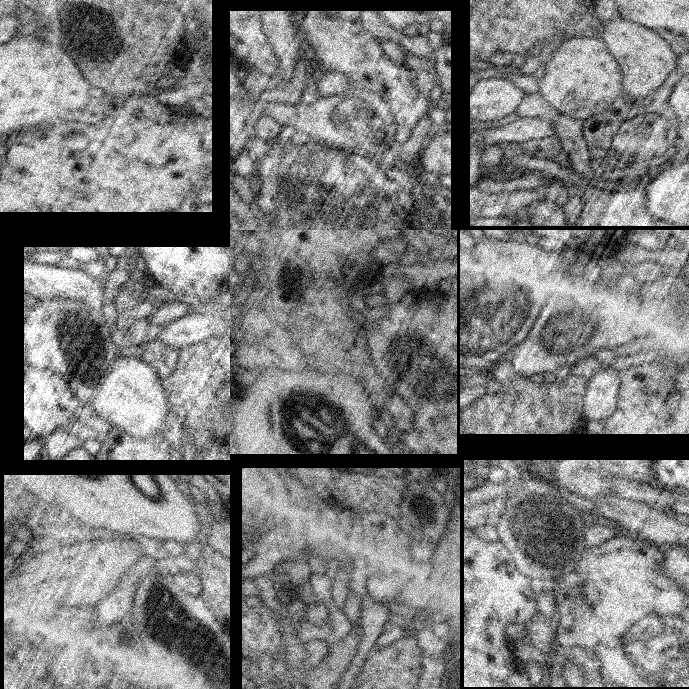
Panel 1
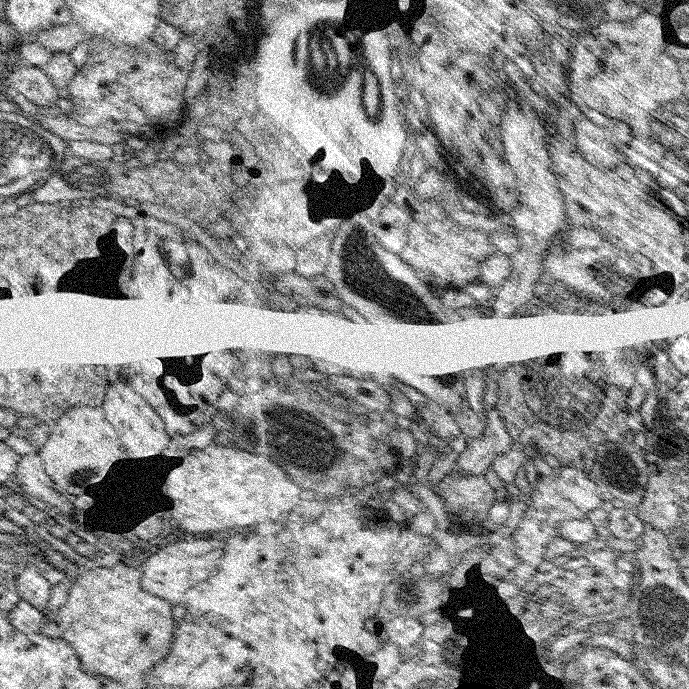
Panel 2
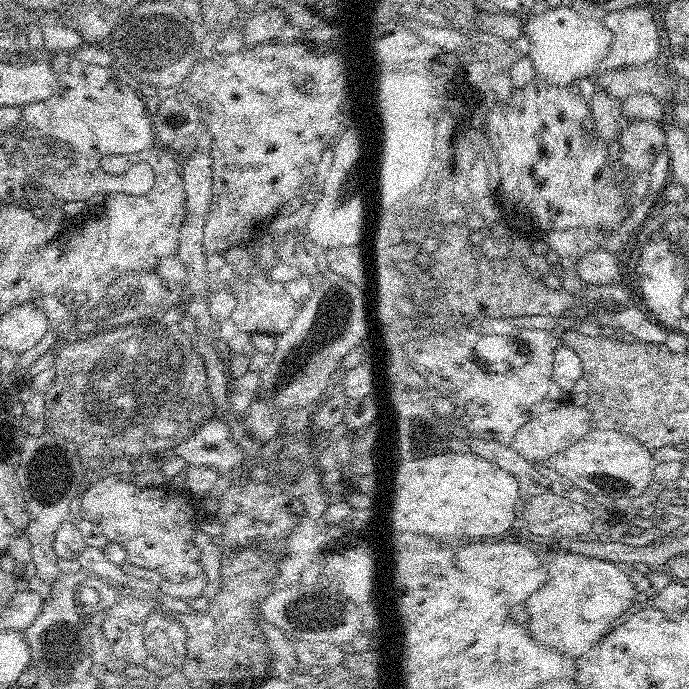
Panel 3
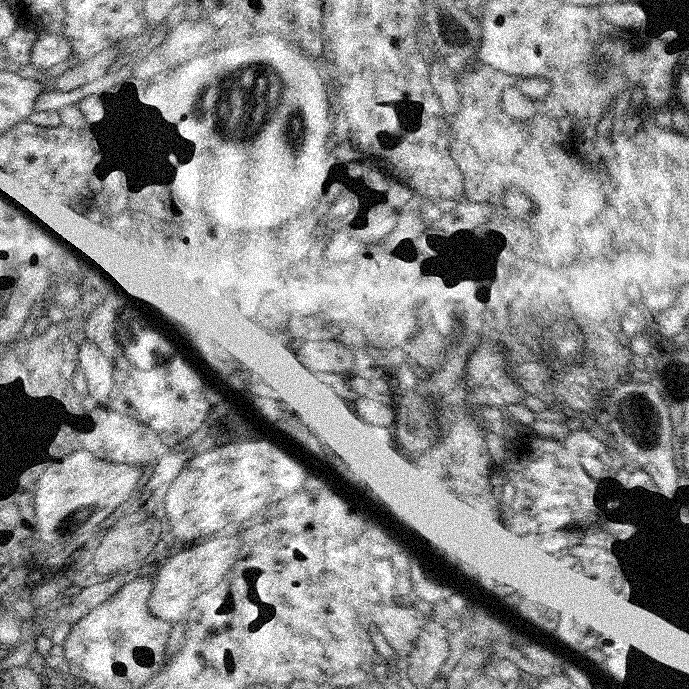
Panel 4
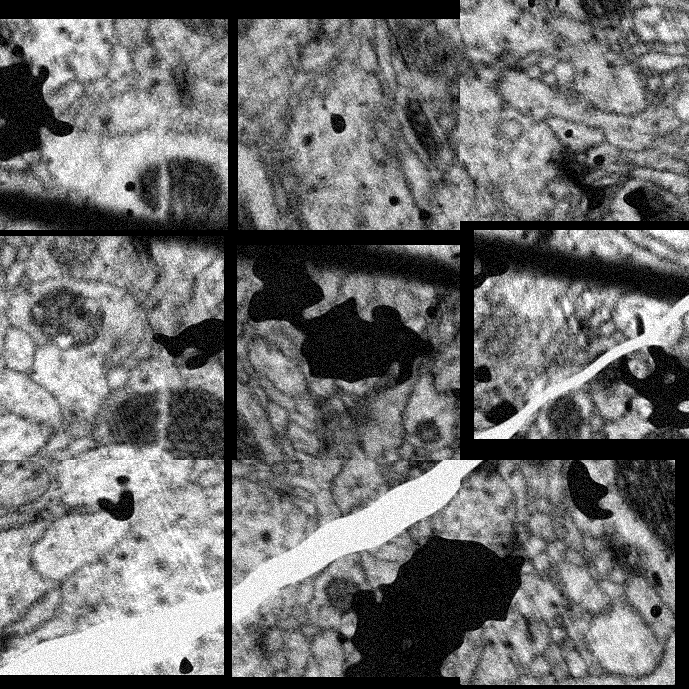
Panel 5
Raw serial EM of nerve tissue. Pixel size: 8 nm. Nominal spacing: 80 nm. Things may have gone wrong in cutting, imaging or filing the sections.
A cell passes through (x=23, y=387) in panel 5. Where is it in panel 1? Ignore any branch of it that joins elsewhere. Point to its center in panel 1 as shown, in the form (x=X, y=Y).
(x=646, y=58)

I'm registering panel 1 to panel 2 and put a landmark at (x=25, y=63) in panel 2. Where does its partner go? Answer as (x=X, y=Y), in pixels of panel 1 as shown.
(x=40, y=455)

